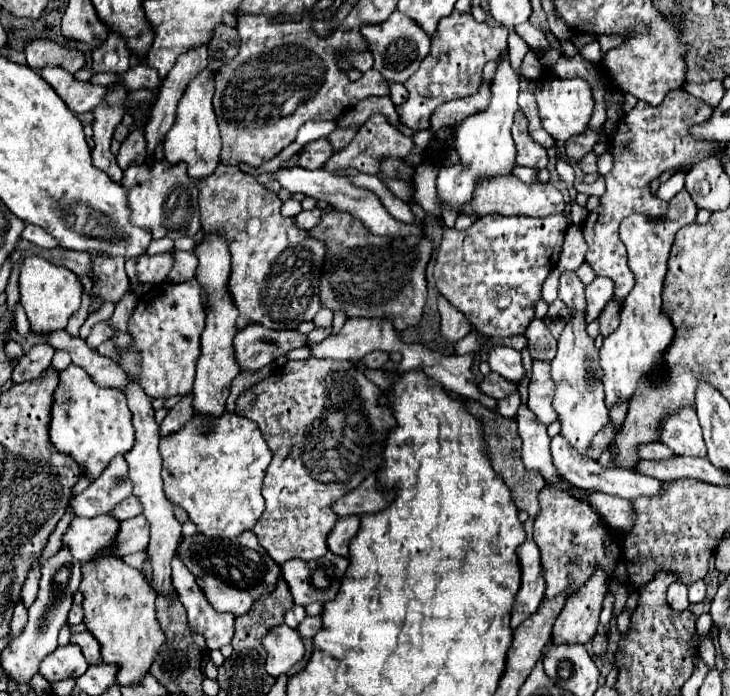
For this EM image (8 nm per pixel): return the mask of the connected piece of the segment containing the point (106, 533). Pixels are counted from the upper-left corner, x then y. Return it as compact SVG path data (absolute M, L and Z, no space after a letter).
M112 516L74 518L62 536L62 546L70 548L78 562L88 562L112 550L120 522Z

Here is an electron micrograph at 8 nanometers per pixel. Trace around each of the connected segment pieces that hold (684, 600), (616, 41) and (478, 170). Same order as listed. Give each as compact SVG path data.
M674 582L668 586L666 600L672 610L686 610L688 608L688 596L686 596L686 586L682 582Z
M596 36L598 44L600 44L600 50L602 54L606 54L610 48L616 48L624 42L624 36Z
M500 56L496 74L494 74L492 86L490 86L492 100L490 100L488 108L480 114L468 116L462 124L458 124L454 148L458 150L458 154L462 158L462 164L452 166L452 168L442 168L440 174L438 174L438 196L444 200L446 208L452 208L452 210L460 212L460 208L472 200L476 180L480 176L490 178L490 176L512 174L512 168L516 166L516 162L514 162L516 146L514 146L510 128L512 128L514 114L520 110L518 104L516 104L516 98L518 98L518 92L520 92L518 84L520 84L520 76L512 68L510 58Z

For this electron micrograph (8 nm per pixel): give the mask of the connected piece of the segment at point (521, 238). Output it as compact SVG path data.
M488 214L464 232L444 226L444 238L434 266L436 288L484 336L520 336L534 320L534 306L542 298L540 288L546 276L558 264L566 228L568 218L564 214L546 218Z

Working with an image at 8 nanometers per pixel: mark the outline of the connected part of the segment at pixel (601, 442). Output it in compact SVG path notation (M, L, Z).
M608 420L608 426L600 430L600 434L592 442L592 460L598 460L602 450L606 450L612 444L612 440L614 440L614 422Z

